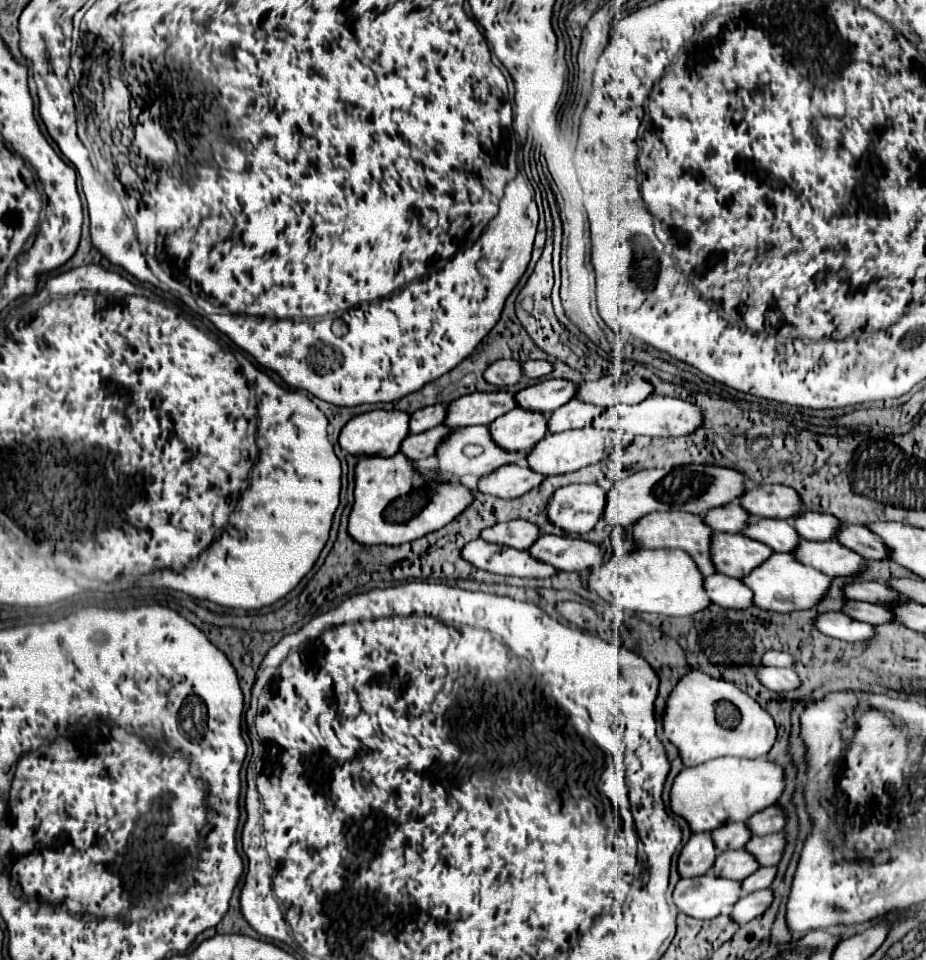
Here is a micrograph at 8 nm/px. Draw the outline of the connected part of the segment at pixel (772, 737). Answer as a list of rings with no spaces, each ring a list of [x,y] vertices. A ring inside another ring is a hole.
[[[701,670],[687,672],[671,692],[667,702],[667,712],[663,718],[663,732],[679,748],[685,766],[697,766],[721,756],[759,758],[765,756],[777,740],[775,722],[771,714],[759,706],[757,700],[753,700],[743,690],[739,690],[735,684],[725,682],[723,678],[713,678]],[[719,700],[727,700],[735,704],[737,710],[741,712],[743,722],[739,722],[735,728],[721,726],[715,720],[715,704]]]

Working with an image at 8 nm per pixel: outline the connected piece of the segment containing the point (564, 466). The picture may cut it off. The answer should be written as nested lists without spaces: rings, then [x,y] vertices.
[[[581,428],[581,430],[565,430],[565,432],[555,432],[555,434],[547,434],[527,456],[529,466],[545,476],[555,476],[555,474],[567,474],[567,472],[575,472],[581,470],[585,466],[597,464],[603,458],[607,458],[607,454],[613,450],[615,444],[619,444],[623,440],[621,432],[615,430],[599,430],[599,428]]]

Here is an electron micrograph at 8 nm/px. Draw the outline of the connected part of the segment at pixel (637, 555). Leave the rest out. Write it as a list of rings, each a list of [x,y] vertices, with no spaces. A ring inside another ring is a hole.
[[[677,548],[673,550],[637,550],[633,554],[625,556],[611,556],[607,564],[603,564],[597,570],[597,578],[591,582],[591,588],[607,602],[617,604],[631,612],[657,612],[665,616],[693,616],[705,608],[709,608],[711,600],[703,586],[703,576],[693,564],[693,558],[687,552],[681,552]]]

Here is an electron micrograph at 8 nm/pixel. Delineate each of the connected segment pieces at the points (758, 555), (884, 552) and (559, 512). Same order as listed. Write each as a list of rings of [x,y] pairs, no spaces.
[[[721,534],[713,536],[711,558],[719,574],[743,578],[761,566],[773,550],[767,544],[755,542],[745,534]]]
[[[845,524],[841,532],[837,534],[837,540],[867,560],[887,560],[889,558],[889,548],[885,548],[885,544],[881,544],[881,540],[877,540],[877,536],[869,532],[869,528]]]
[[[569,484],[555,490],[547,516],[567,532],[585,534],[605,514],[607,492],[597,484]]]

